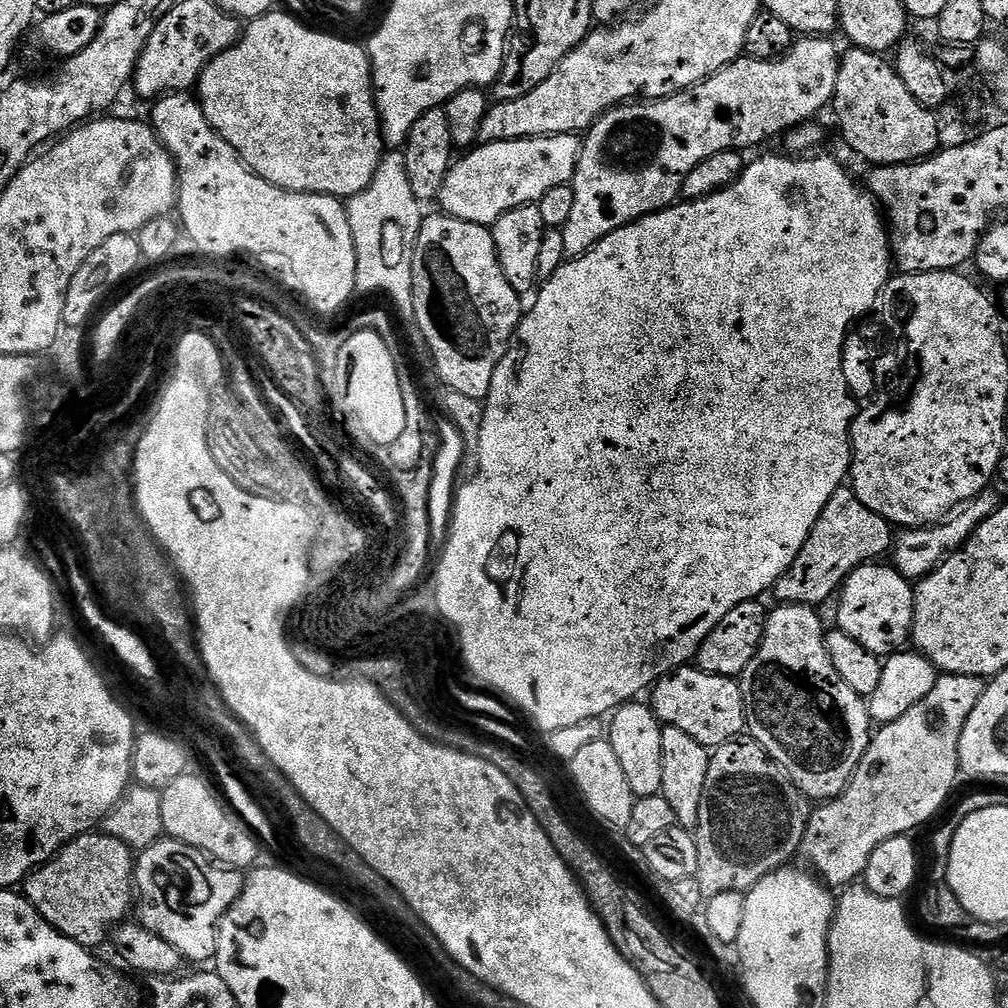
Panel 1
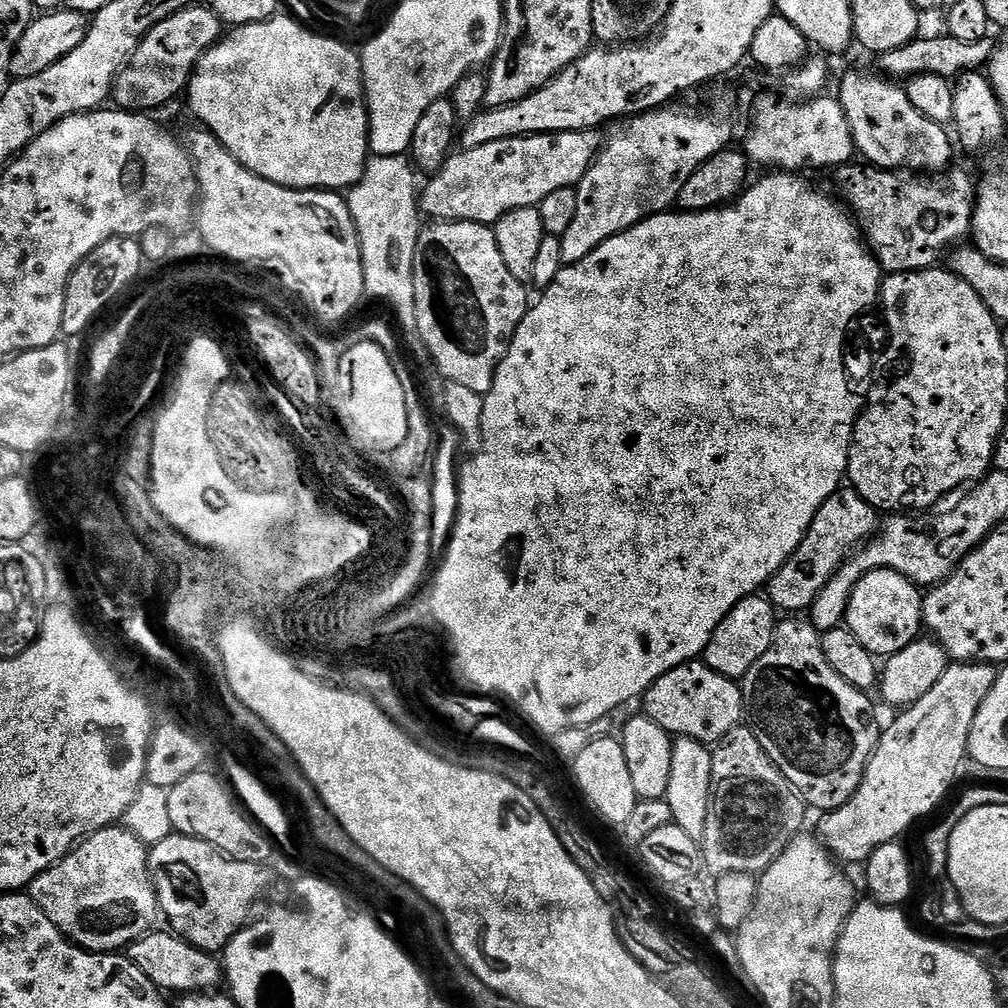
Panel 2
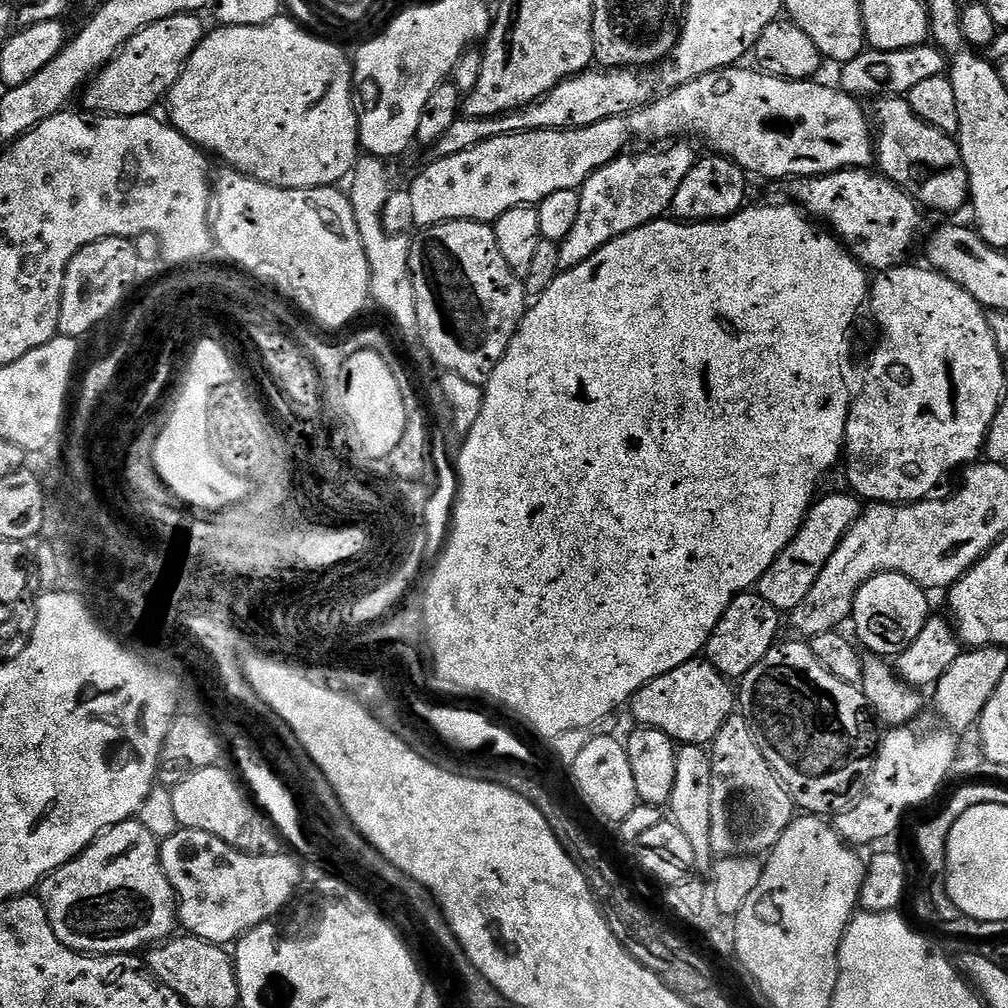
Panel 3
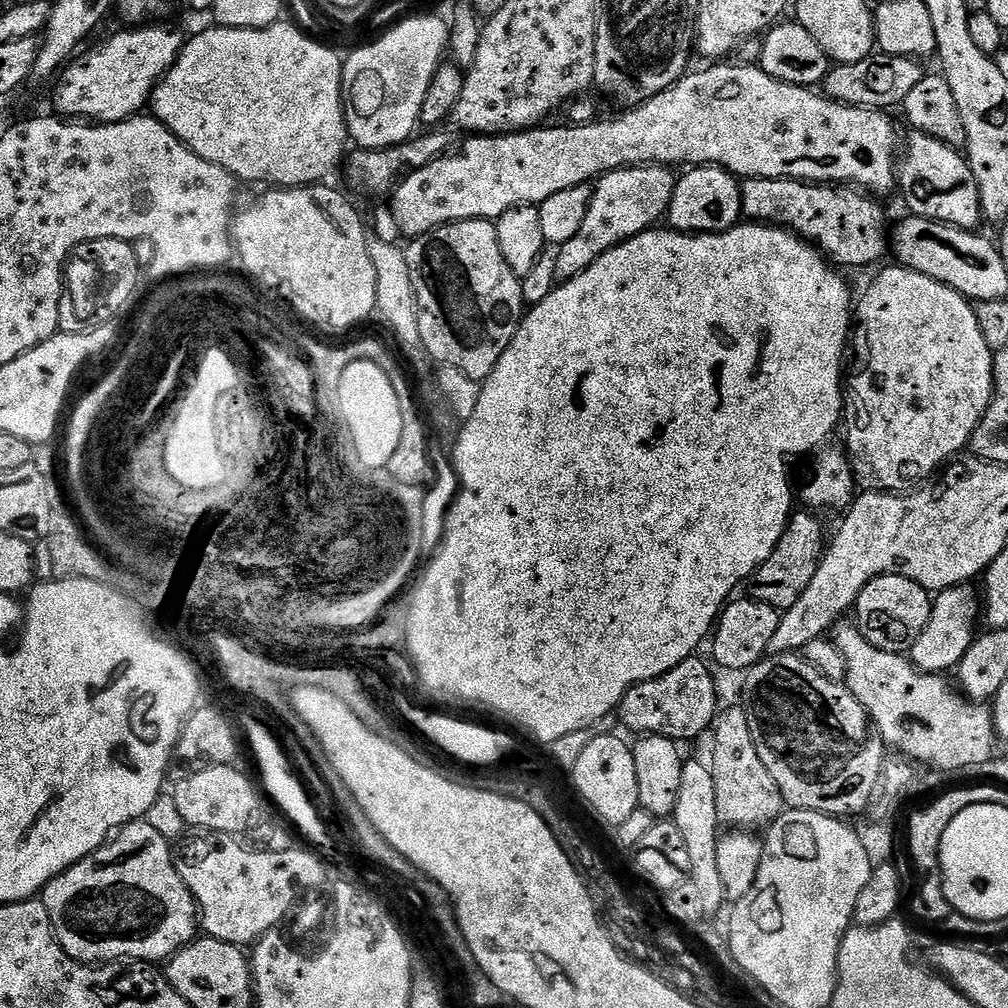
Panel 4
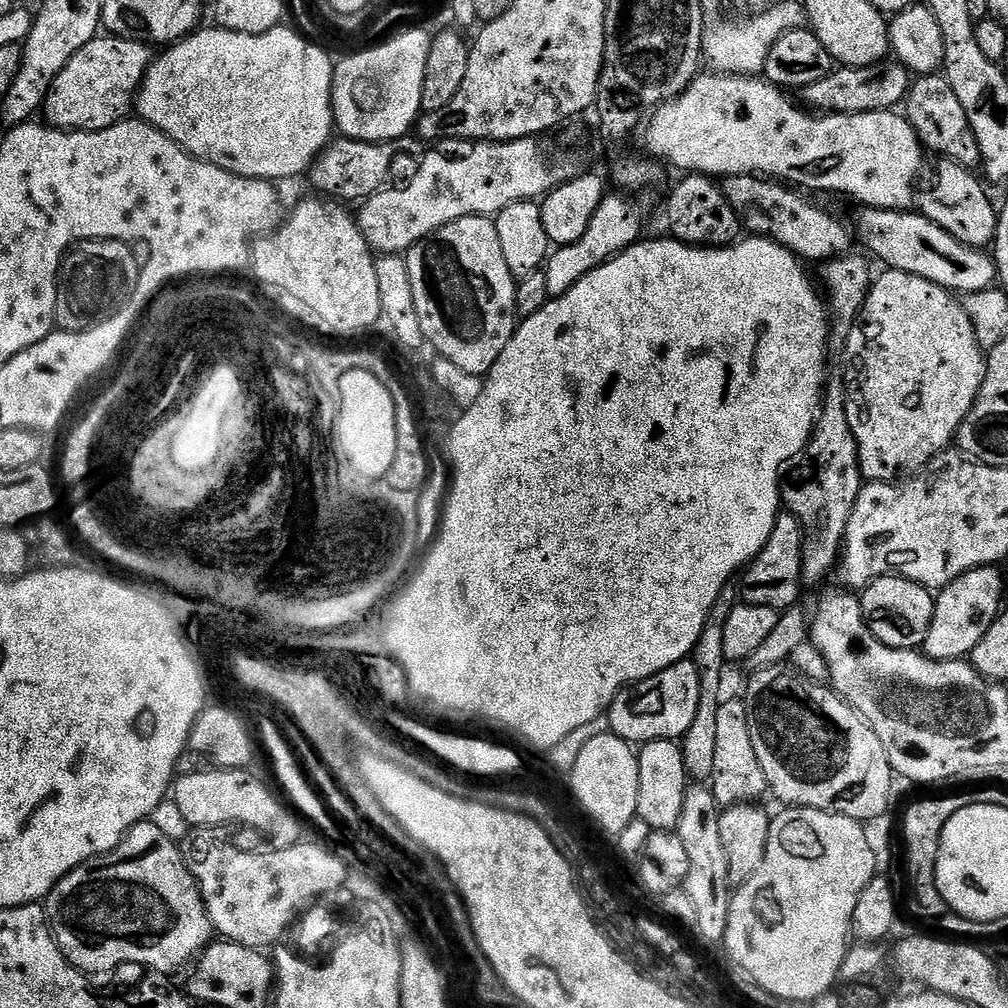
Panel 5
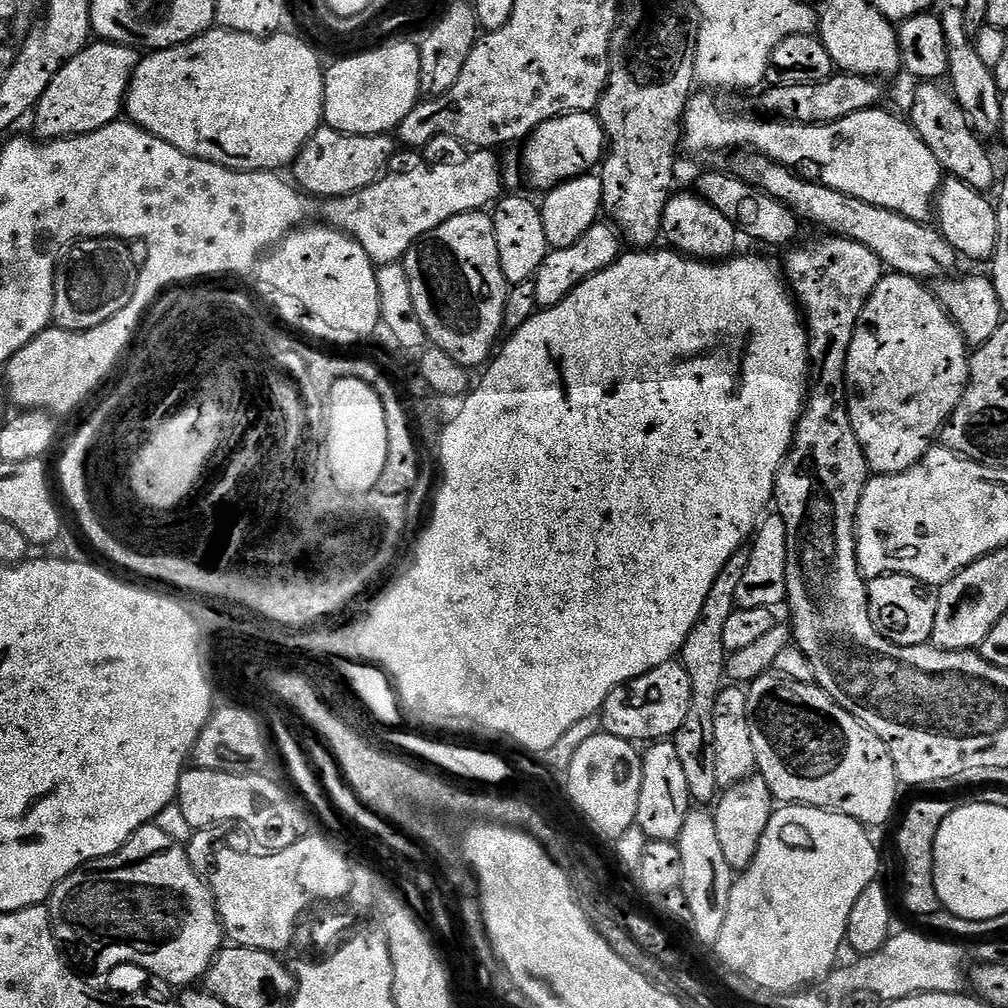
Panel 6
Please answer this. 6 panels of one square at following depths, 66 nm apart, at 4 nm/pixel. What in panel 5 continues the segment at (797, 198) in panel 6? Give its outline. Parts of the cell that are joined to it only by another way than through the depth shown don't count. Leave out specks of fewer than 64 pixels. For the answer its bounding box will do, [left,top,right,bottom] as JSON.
[854,207,997,294]

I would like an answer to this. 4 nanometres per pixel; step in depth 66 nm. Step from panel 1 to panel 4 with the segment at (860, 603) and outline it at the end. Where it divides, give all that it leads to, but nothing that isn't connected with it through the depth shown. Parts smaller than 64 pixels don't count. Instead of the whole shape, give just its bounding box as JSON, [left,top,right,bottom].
[854,574,932,653]

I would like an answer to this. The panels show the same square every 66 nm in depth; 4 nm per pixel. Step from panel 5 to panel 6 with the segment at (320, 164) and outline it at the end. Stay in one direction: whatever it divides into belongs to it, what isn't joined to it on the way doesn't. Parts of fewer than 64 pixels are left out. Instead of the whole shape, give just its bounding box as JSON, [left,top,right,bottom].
[290,126,398,200]

